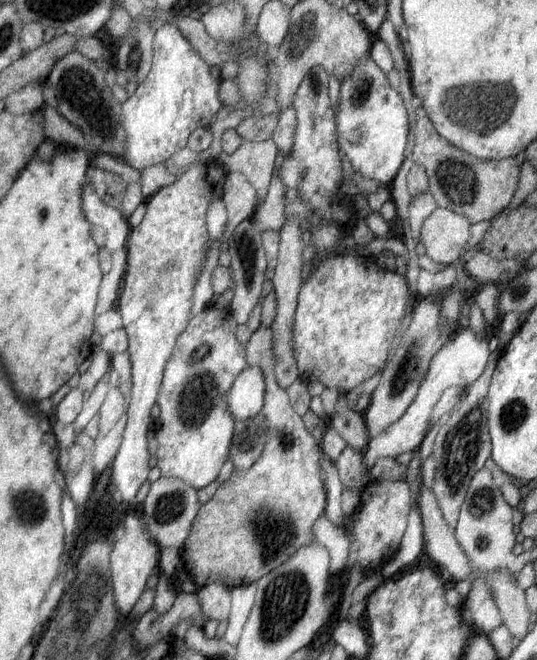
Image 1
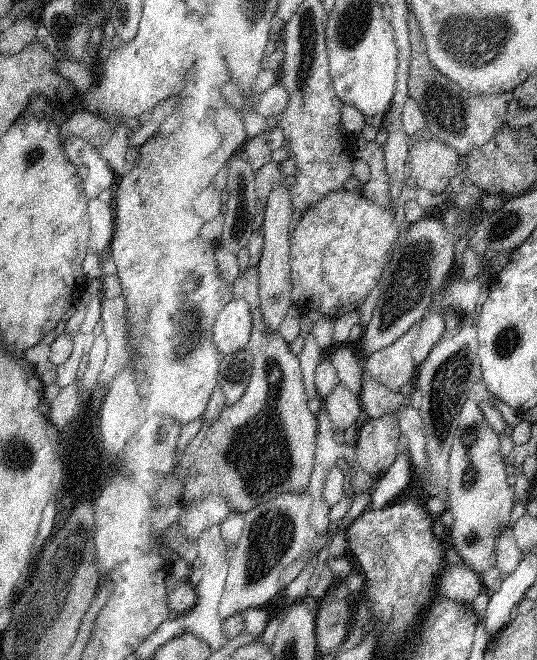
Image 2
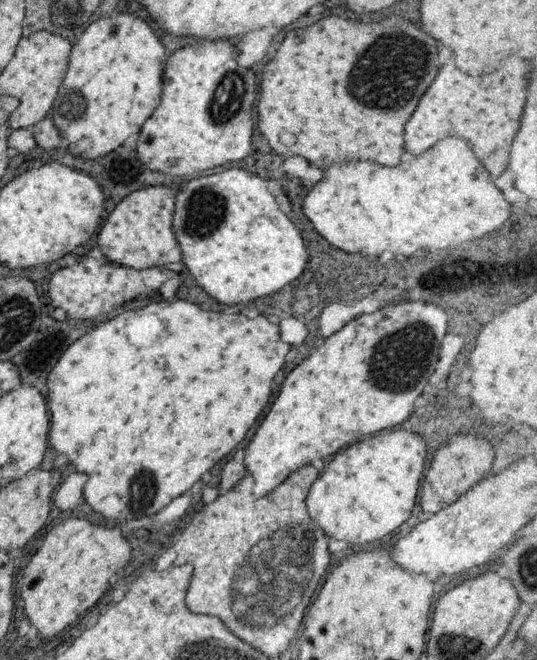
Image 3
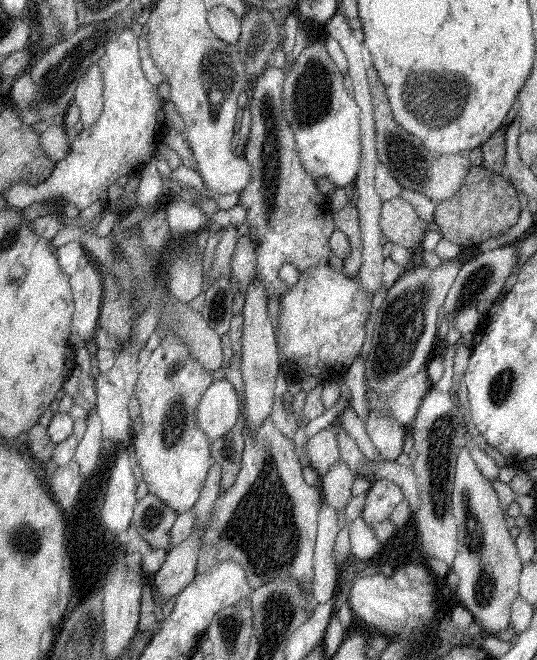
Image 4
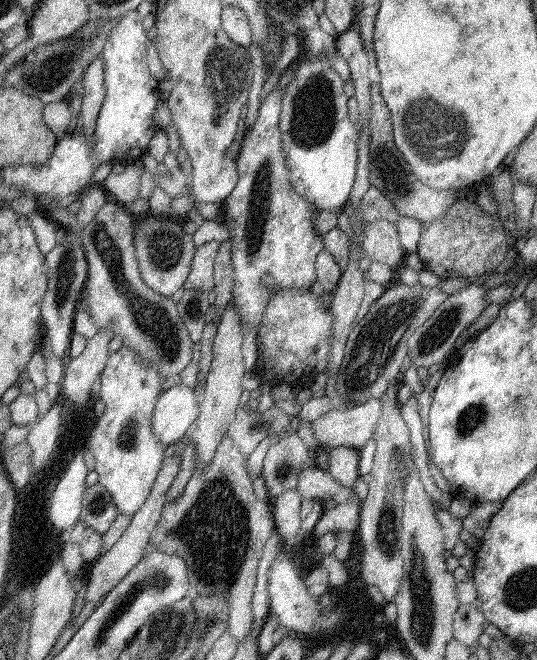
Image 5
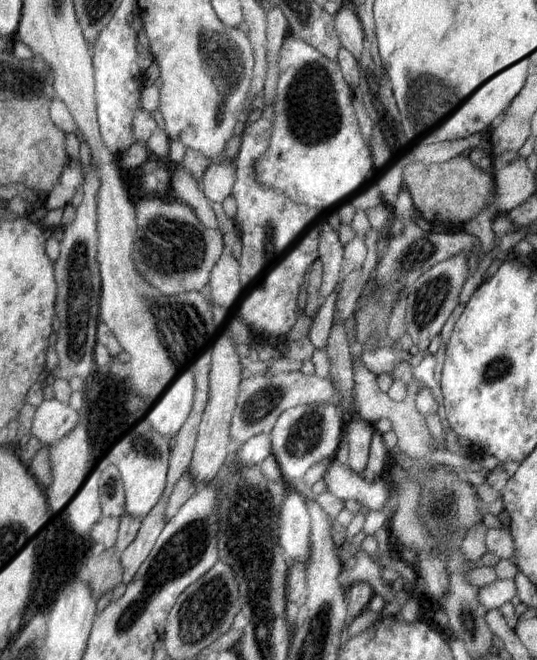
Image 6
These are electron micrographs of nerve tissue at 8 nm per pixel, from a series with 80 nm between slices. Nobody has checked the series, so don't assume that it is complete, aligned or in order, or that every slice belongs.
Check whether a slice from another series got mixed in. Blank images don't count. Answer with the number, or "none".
3

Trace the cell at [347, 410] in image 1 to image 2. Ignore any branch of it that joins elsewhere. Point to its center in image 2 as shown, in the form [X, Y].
[350, 372]

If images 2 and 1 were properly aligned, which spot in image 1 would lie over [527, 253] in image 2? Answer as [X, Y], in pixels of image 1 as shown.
[532, 321]

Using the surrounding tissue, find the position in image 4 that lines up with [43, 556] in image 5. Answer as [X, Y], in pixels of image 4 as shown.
[98, 574]

